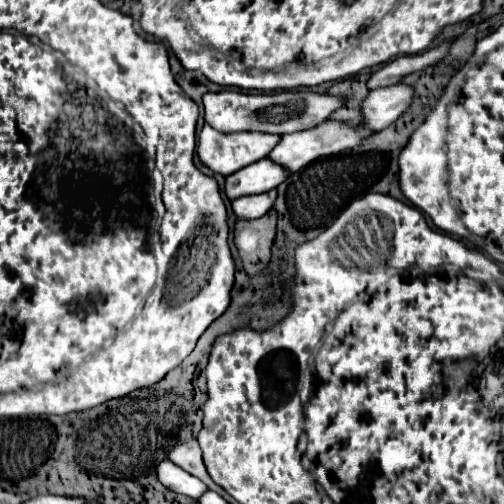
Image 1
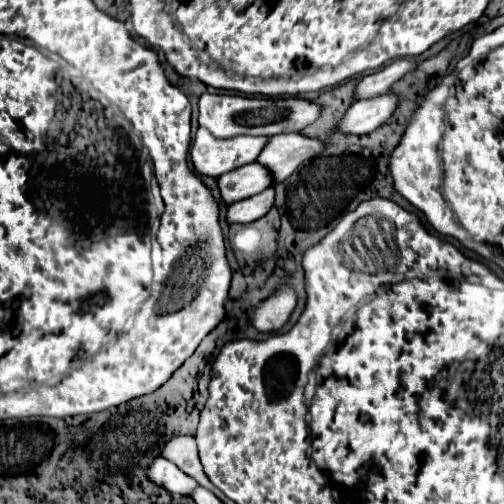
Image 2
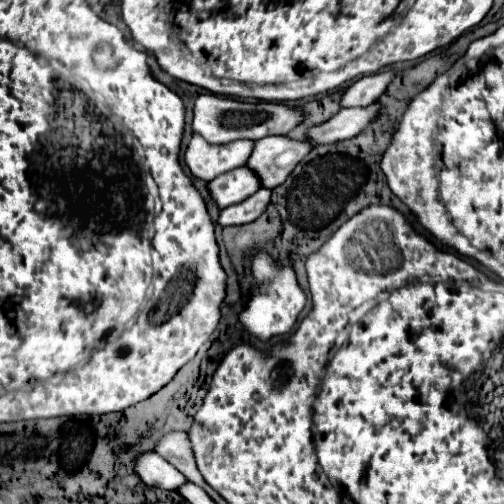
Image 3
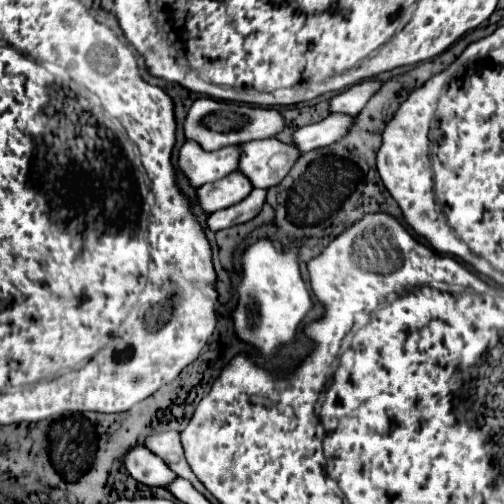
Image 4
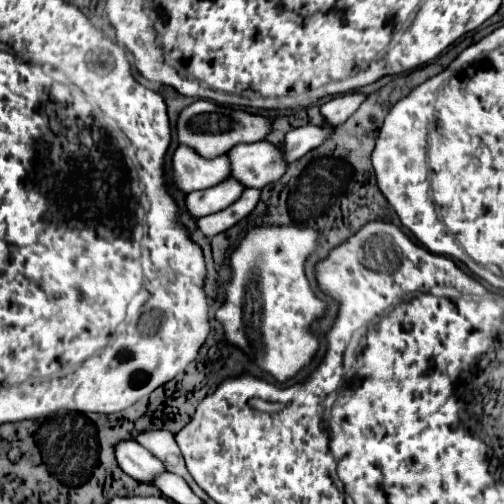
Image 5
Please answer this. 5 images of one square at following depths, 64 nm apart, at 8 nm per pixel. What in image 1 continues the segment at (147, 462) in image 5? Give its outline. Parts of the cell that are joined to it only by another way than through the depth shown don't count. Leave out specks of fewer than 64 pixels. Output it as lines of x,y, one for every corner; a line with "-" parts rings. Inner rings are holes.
162,460
156,466
156,476
168,490
172,490
176,494
190,496
190,498
200,498
202,492
208,490
206,484
202,484
196,478
192,478
188,472
184,472
180,466
176,466
170,460

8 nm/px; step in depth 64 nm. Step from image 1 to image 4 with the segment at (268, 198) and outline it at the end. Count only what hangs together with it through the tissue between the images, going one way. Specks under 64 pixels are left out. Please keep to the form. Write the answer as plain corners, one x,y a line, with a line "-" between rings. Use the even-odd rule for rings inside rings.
252,190
242,202
210,214
206,218
206,228
212,232
218,232
218,230
248,222
260,212
264,202
266,202
266,190

